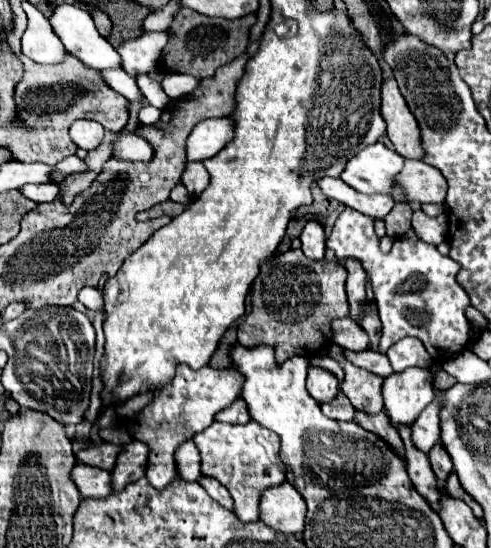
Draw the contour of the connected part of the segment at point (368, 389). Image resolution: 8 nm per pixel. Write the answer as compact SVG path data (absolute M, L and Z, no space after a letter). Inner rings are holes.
M339 346L331 348L331 358L339 360L343 370L345 370L345 380L341 382L341 390L347 394L347 398L351 400L355 410L365 412L365 414L381 412L383 410L383 398L381 398L383 378L347 364L343 360Z

